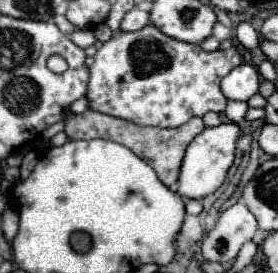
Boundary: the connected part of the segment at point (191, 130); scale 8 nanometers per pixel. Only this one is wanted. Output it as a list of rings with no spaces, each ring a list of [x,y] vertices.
[[[85,110],[83,114],[77,116],[67,116],[65,118],[65,134],[69,140],[87,140],[87,138],[105,138],[105,140],[113,140],[119,142],[123,146],[127,146],[133,154],[137,154],[141,160],[145,160],[159,176],[159,180],[165,186],[173,186],[179,178],[179,168],[181,168],[181,160],[183,154],[189,146],[189,142],[201,134],[205,130],[205,124],[201,118],[191,118],[187,124],[179,126],[179,128],[155,128],[155,126],[139,126],[133,124],[129,120],[121,120],[115,116],[107,116],[95,110]]]

